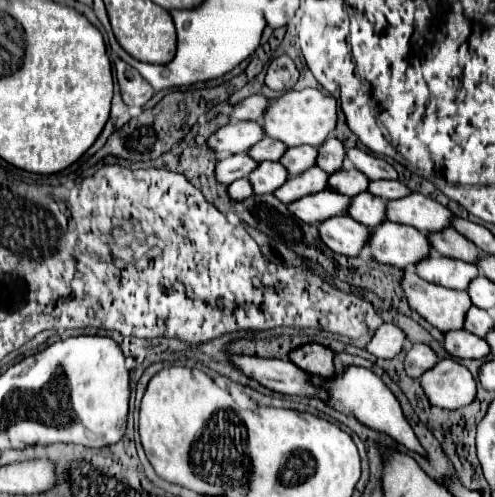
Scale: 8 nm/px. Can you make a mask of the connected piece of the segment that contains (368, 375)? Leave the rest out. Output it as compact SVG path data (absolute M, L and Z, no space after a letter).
M345 366L341 372L335 372L331 378L319 378L319 380L313 380L313 384L319 386L327 394L325 404L329 408L333 408L333 410L337 410L337 412L341 412L345 416L353 416L357 422L361 422L363 426L367 426L371 430L387 434L389 438L393 438L397 444L405 446L411 452L427 456L425 448L419 444L419 440L413 434L409 422L405 420L397 398L383 384L383 380L377 374L373 374L369 368L363 368L363 366Z

